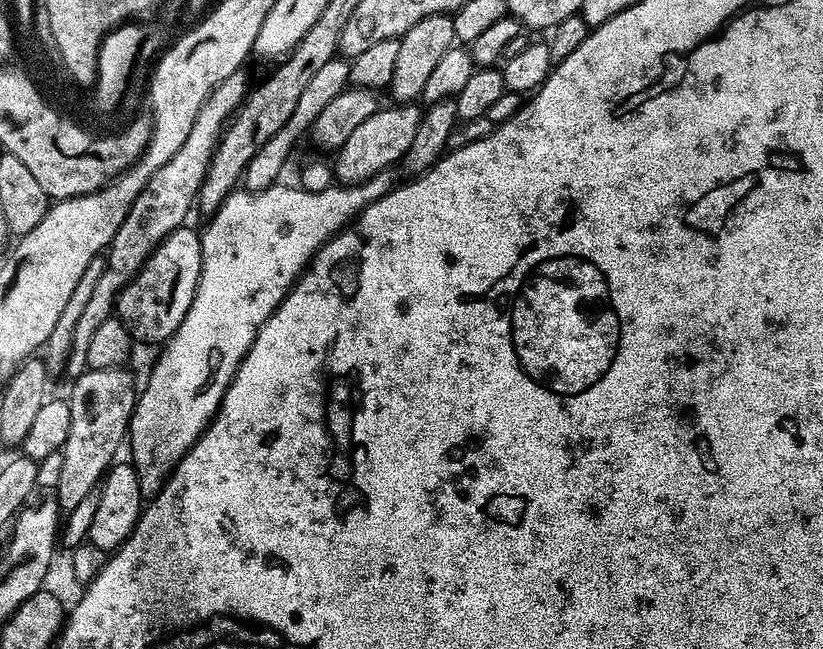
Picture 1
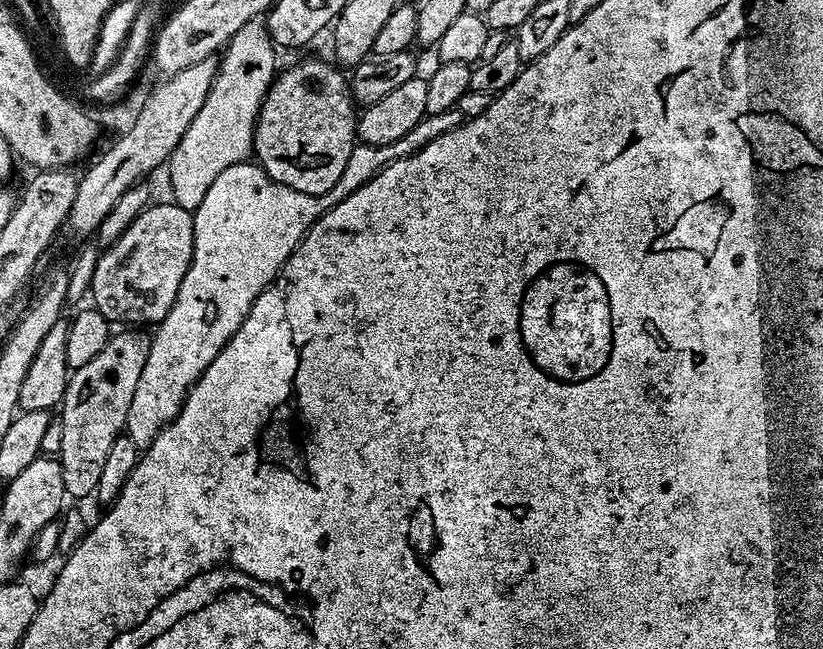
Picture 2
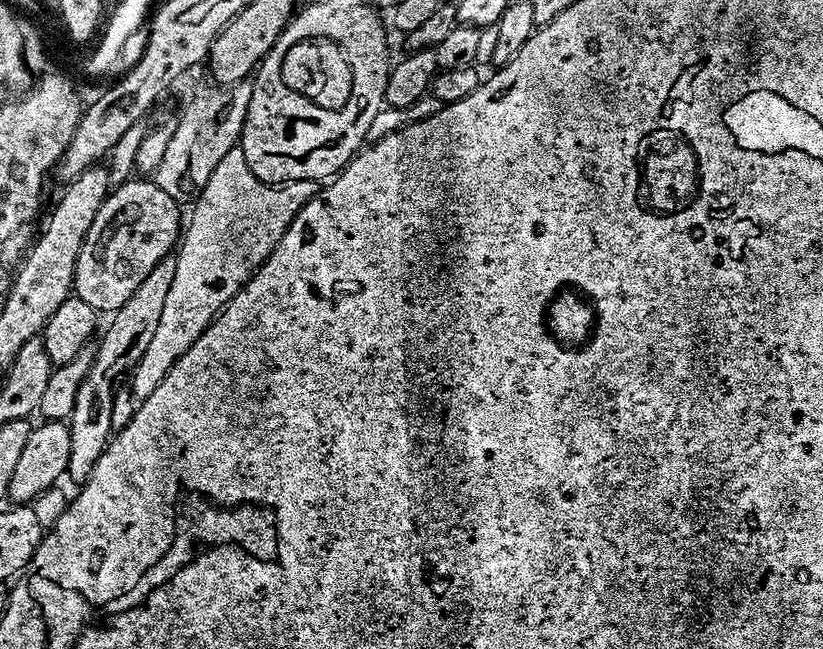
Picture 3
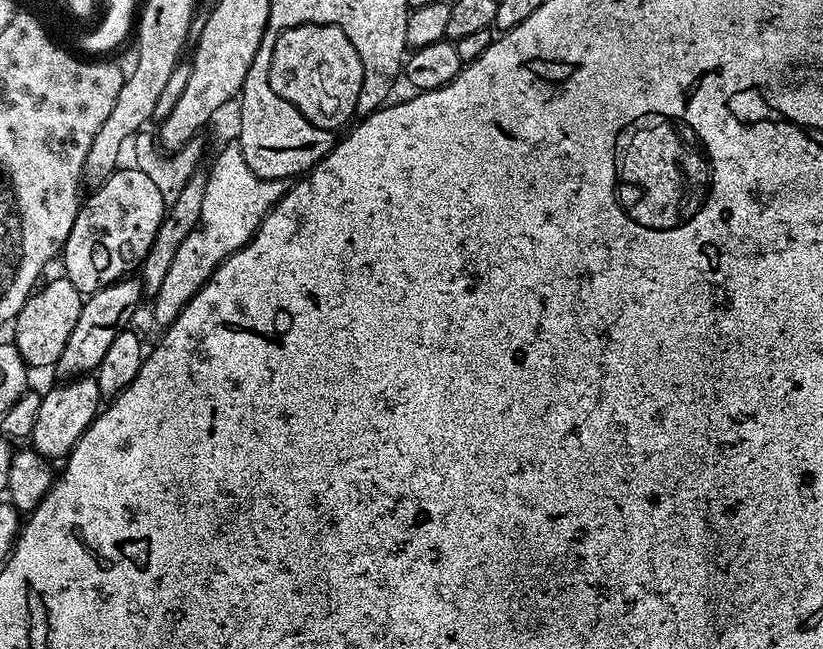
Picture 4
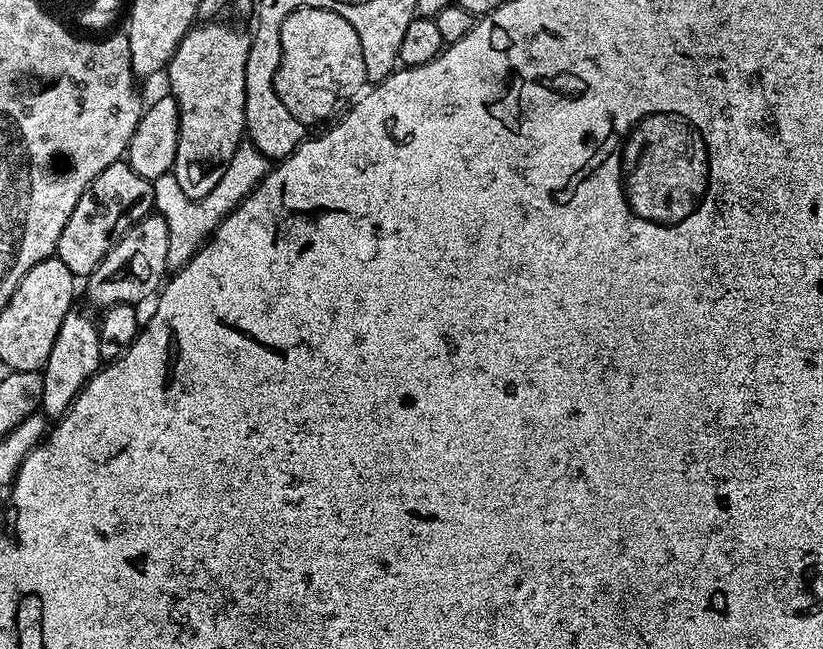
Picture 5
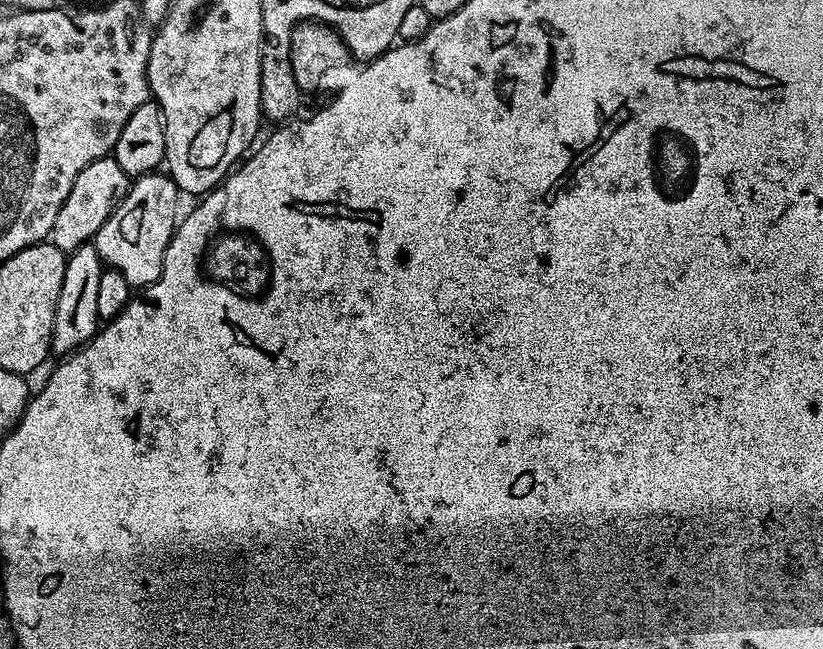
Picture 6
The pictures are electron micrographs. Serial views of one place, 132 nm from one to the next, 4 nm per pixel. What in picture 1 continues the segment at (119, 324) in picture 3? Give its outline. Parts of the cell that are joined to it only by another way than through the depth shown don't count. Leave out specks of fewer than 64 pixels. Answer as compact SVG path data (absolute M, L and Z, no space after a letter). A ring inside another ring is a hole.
M127 367L88 368L71 381L72 389L66 394L69 406L69 433L64 447L59 449L60 469L56 472L54 499L63 513L74 510L78 502L89 497L90 490L113 463L112 455L126 436L128 421L136 406L138 384L132 381Z

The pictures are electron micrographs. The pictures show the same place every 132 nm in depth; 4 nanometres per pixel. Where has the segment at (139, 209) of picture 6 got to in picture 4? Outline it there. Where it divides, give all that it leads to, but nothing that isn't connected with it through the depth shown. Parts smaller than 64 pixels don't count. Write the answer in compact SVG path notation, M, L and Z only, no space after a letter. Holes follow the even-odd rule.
M136 278L115 280L112 284L91 293L78 314L78 322L74 322L74 330L70 330L66 350L62 350L58 362L54 365L54 372L64 376L60 378L75 378L81 374L95 373L102 358L105 357L106 350L113 344L115 336L135 314L140 300L142 301L142 285Z

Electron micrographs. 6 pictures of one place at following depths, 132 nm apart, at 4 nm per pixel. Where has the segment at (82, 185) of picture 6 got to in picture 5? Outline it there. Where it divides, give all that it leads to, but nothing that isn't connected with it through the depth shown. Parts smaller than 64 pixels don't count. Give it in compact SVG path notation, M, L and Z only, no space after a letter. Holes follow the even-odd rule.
M127 159L115 160L78 198L78 206L74 206L74 214L66 222L62 230L62 238L58 238L56 256L77 278L86 278L106 258L106 254L116 241L128 233L133 224L153 211L156 199L152 189L152 181L142 178L142 174L134 174L130 170Z

